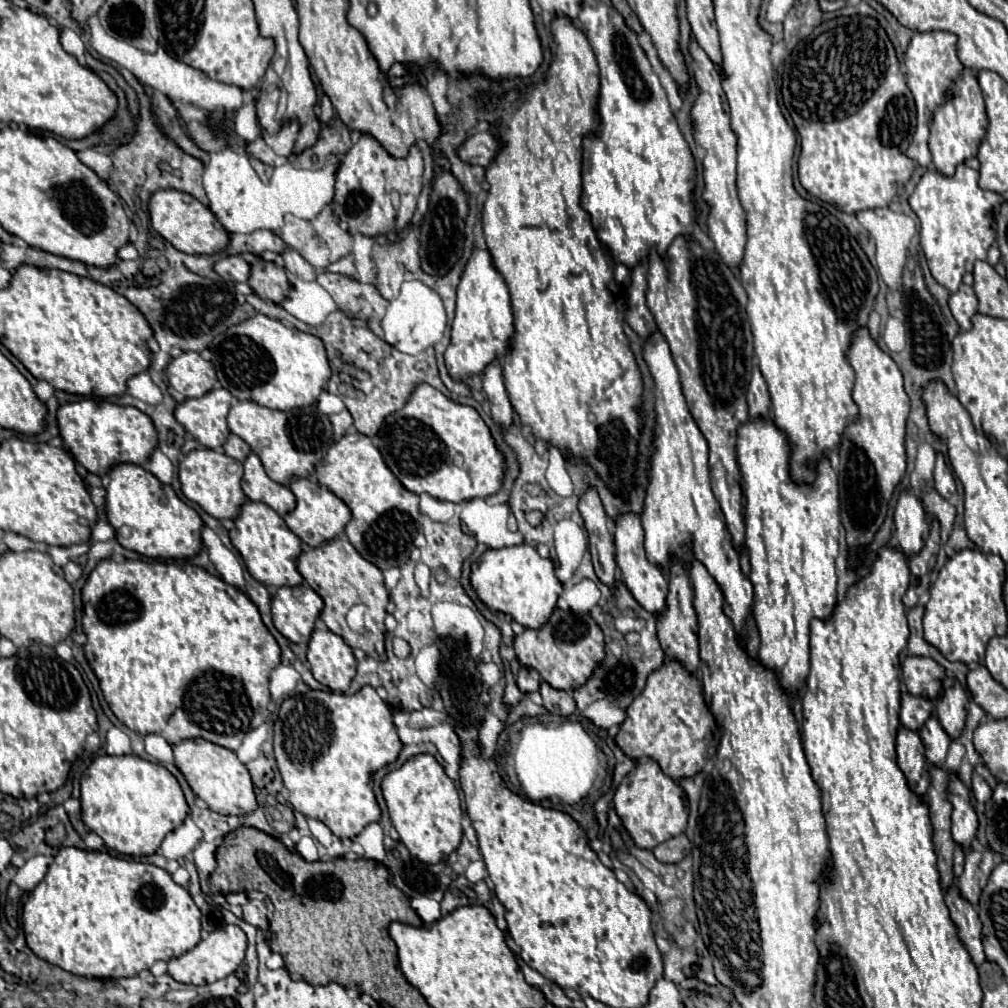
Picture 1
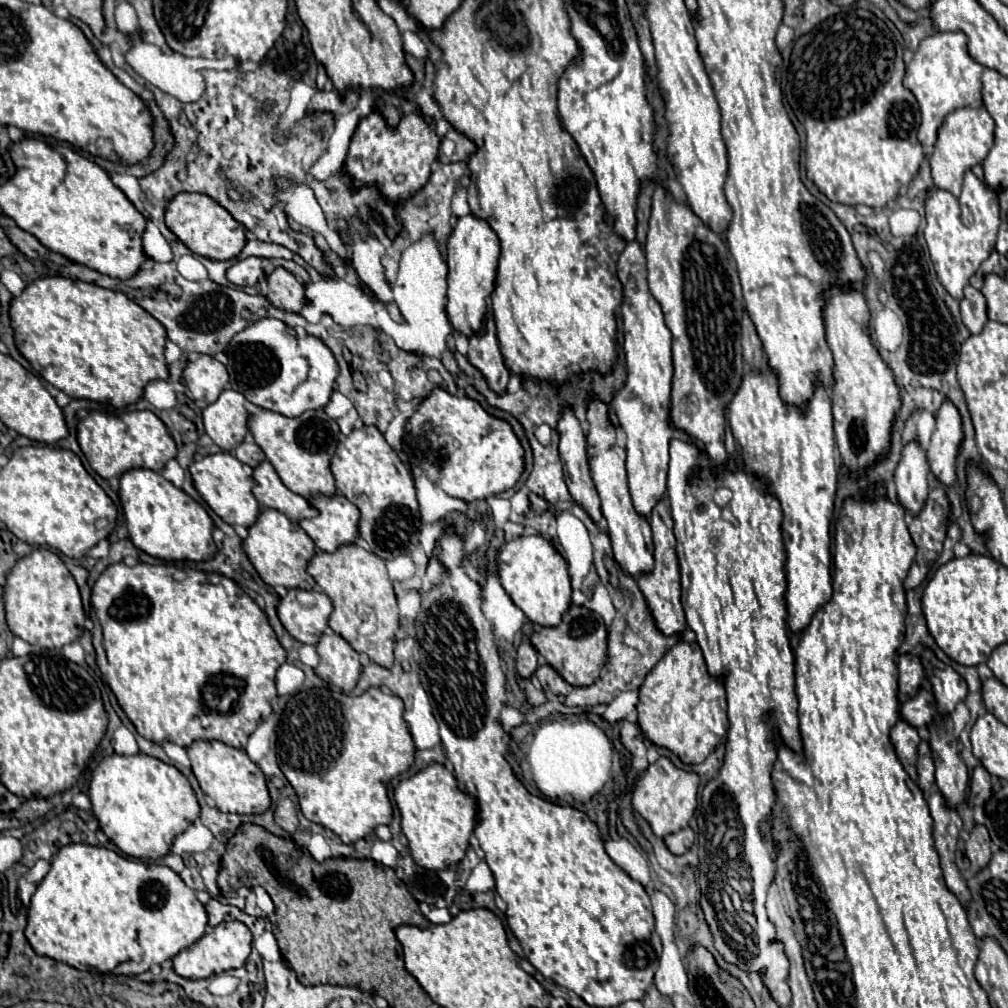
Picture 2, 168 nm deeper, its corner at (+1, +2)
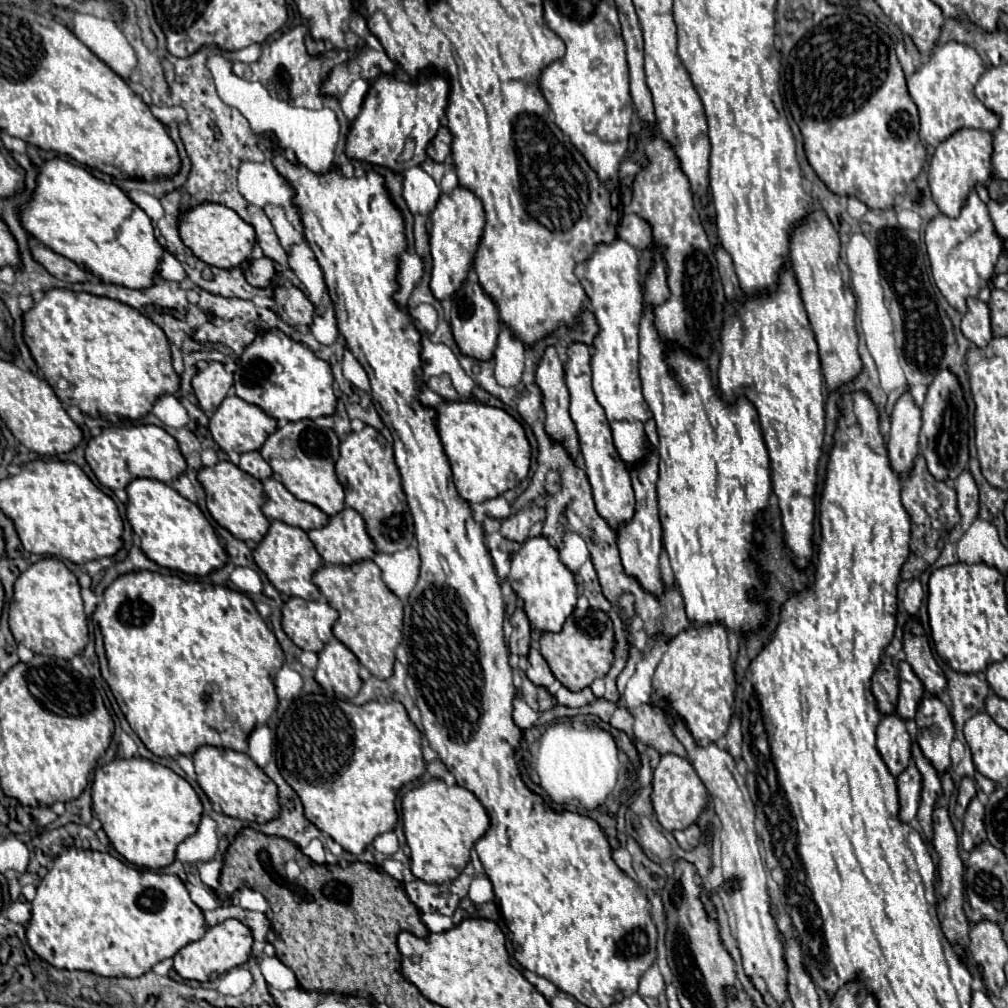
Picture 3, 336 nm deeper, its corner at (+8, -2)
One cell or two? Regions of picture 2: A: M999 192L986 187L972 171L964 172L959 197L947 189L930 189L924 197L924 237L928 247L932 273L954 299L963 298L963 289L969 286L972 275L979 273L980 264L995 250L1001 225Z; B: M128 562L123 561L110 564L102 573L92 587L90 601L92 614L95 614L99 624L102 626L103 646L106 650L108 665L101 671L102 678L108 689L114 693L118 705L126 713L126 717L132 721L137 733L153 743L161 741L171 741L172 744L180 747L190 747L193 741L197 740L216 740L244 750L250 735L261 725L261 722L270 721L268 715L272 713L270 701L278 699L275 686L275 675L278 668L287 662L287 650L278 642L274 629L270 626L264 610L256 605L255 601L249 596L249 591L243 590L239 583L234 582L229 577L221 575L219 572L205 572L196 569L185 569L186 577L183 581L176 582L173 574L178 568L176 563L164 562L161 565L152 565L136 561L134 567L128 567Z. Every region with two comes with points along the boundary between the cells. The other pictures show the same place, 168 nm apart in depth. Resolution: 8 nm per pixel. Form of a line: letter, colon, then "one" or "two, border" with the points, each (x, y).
A: one
B: one

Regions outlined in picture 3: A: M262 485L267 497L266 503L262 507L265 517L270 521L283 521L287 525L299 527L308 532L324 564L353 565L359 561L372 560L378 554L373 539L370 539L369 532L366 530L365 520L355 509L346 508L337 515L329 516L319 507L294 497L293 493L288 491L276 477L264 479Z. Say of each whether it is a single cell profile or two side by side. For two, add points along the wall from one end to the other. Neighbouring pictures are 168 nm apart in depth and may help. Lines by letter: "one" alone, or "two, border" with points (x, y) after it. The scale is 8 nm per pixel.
A: two, border (330, 516), (324, 526), (311, 528), (307, 531)

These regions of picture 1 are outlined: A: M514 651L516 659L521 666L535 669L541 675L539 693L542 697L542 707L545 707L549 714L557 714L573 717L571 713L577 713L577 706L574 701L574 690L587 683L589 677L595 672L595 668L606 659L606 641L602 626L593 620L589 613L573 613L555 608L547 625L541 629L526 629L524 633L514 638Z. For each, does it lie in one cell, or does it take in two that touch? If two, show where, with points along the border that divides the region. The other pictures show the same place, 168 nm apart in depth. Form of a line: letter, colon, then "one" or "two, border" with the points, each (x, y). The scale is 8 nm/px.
A: two, border (542, 681), (545, 680), (555, 688), (569, 690), (572, 693)

